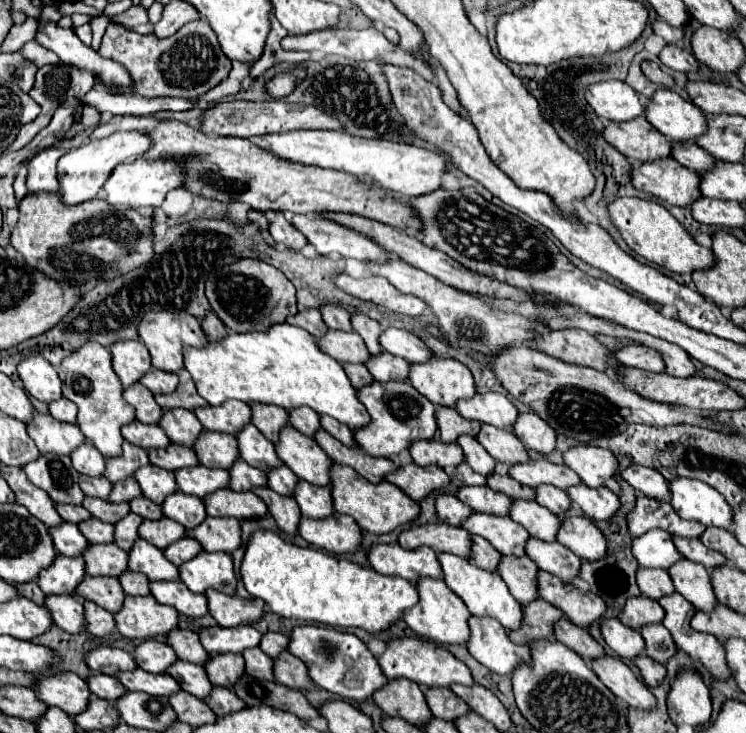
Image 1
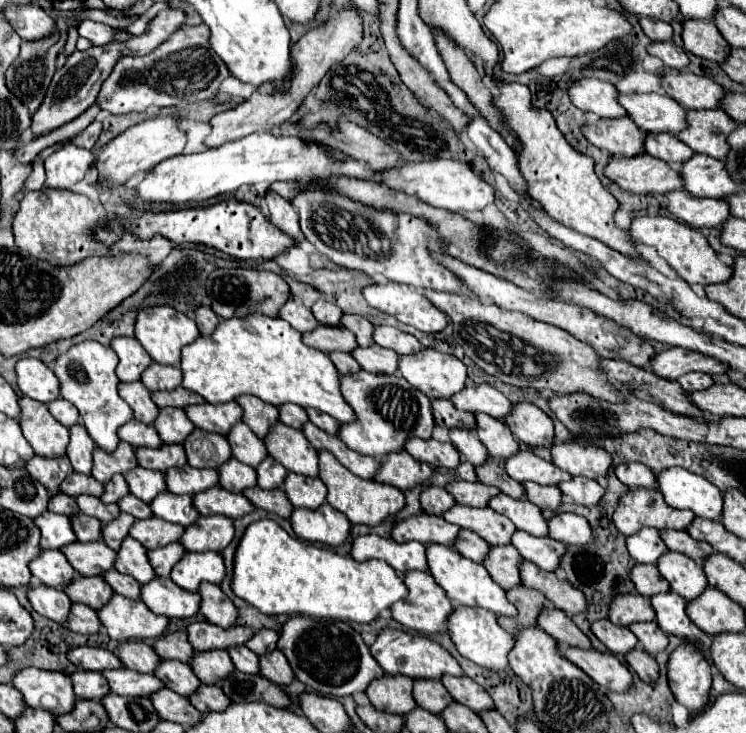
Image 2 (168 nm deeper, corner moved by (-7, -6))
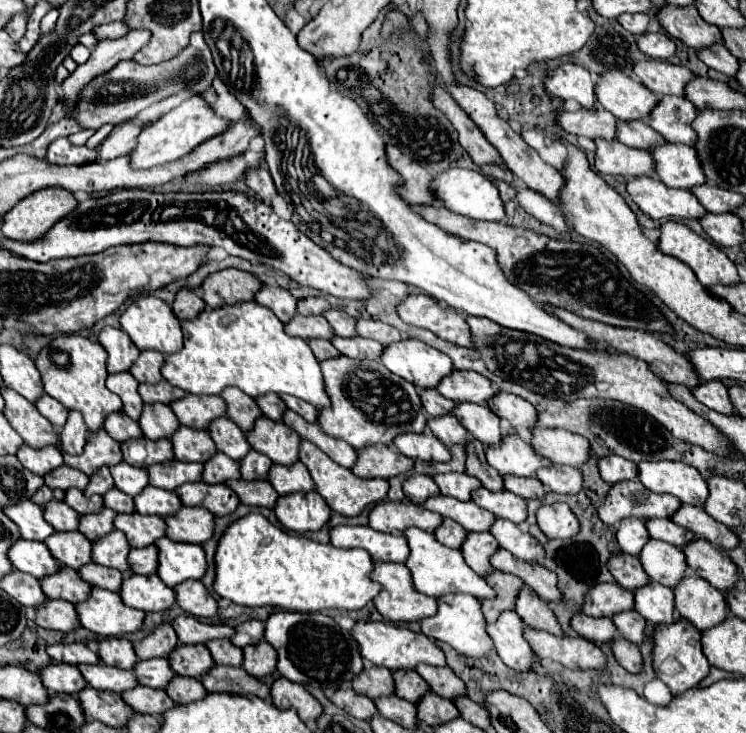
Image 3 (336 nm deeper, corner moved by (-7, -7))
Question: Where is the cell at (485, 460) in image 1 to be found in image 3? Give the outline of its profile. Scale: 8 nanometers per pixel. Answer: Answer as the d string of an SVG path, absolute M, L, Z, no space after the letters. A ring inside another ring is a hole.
M454 415L430 419L428 425L430 425L434 437L438 437L446 447L452 447L452 445L466 447L466 443L468 443L468 431L460 425L460 421L454 419Z

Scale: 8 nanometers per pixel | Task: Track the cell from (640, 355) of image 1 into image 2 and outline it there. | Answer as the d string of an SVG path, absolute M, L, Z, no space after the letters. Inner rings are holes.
M670 348L660 352L652 358L652 370L668 380L676 380L688 372L706 372L706 374L726 374L730 372L728 364L720 360L712 360L712 356L684 350L684 348Z

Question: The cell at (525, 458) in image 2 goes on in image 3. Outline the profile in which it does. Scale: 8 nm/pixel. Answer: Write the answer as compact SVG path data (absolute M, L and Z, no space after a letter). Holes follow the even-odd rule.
M506 435L500 445L486 447L486 459L500 475L516 477L534 477L538 469L552 467L546 457L538 455L532 445L522 441L518 435Z

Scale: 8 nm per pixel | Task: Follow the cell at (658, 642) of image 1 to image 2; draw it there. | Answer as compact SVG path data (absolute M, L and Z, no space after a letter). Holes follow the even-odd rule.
M654 620L652 622L634 622L628 628L630 628L630 632L634 632L638 642L644 646L644 650L650 656L656 656L658 652L662 652L668 646L668 636L658 628L658 624L654 624Z

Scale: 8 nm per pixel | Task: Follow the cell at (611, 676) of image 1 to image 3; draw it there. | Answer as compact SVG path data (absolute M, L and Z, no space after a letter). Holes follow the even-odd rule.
M526 627L526 639L540 659L552 659L568 669L606 669L606 655L584 637L556 637Z

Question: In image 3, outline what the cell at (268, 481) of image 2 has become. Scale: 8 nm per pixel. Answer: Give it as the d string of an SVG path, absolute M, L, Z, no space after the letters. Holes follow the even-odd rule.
M250 451L240 461L240 473L242 473L242 479L246 481L258 481L258 479L264 481L270 473L270 467L272 467L272 461L266 455L256 453L256 451Z

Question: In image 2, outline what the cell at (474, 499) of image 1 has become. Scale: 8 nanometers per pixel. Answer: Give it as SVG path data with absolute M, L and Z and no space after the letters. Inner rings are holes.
M454 480L446 484L446 490L454 496L458 504L466 504L472 508L486 508L488 500L498 494L498 488L486 486L482 482L466 482L466 480Z

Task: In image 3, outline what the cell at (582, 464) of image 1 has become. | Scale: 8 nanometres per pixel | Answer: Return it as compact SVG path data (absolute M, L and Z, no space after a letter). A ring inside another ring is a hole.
M536 427L532 431L532 447L542 457L550 459L556 465L580 467L588 463L592 449L582 435L574 435L566 429L544 429Z

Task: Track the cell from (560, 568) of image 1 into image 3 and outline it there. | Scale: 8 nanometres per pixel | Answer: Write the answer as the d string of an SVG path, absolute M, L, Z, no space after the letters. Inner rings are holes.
M496 519L490 533L498 539L500 547L508 549L512 555L516 555L522 561L538 563L544 557L542 543L536 537L532 537L528 531L522 531L520 525L514 525L512 521Z

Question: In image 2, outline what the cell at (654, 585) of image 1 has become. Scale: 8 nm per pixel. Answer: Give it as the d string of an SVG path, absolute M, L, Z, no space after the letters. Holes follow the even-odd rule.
M636 564L630 570L630 580L634 582L638 594L642 596L654 596L654 594L670 590L664 576L658 572L654 564Z

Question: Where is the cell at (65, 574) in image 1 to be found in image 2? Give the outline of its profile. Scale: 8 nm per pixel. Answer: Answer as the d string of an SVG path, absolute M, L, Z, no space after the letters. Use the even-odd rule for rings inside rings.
M42 550L40 556L36 556L28 566L34 578L58 590L66 588L66 584L74 578L74 568L60 550Z

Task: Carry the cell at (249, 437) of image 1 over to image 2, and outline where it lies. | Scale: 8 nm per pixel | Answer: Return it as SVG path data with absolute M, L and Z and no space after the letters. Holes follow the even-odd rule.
M238 422L234 428L230 428L226 440L230 442L232 456L252 468L256 468L268 456L262 440L244 422Z

